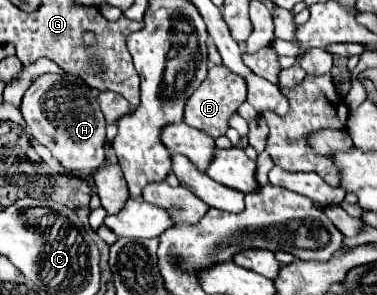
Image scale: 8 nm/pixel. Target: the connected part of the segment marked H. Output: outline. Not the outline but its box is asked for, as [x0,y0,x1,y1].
[21,75,105,171]

